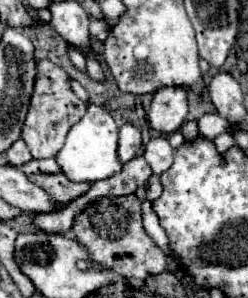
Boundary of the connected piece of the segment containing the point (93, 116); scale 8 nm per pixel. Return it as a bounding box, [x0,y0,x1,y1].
[56,104,122,182]

